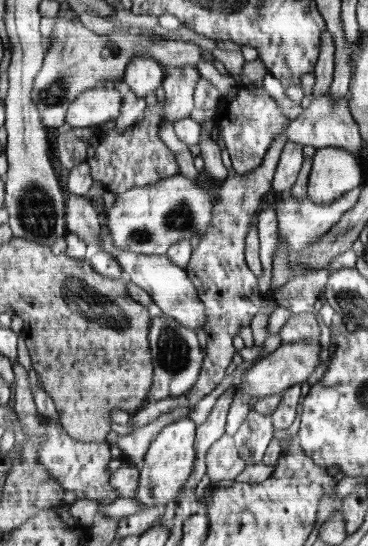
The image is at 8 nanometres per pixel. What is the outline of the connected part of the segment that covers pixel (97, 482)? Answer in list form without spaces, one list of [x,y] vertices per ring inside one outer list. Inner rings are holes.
[[[49,423],[45,441],[39,447],[38,461],[48,470],[48,473],[60,481],[66,491],[73,491],[78,499],[93,499],[100,501],[98,512],[119,498],[119,494],[112,489],[111,478],[113,465],[111,459],[111,444],[108,439],[100,442],[82,442],[69,437],[64,428],[58,424]]]

